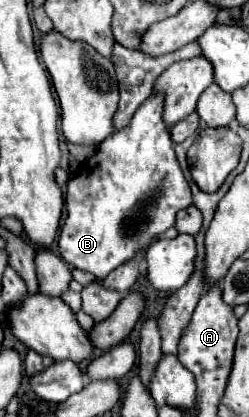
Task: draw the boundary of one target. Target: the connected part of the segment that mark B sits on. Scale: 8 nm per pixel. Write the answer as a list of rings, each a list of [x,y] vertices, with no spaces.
[[[159,91],[151,93],[129,125],[105,139],[67,185],[67,219],[59,233],[59,251],[71,269],[93,273],[97,281],[137,255],[145,257],[157,235],[175,225],[177,211],[193,203],[173,151],[169,125],[163,121],[163,99],[165,95]]]

